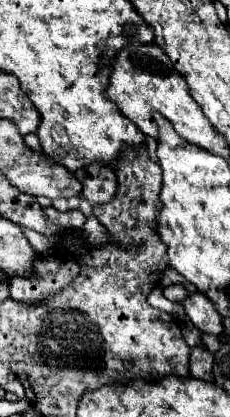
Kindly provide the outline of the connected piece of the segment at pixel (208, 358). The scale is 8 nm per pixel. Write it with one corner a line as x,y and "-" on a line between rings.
194,346
190,350
190,374
194,378
212,382
212,354
206,348

